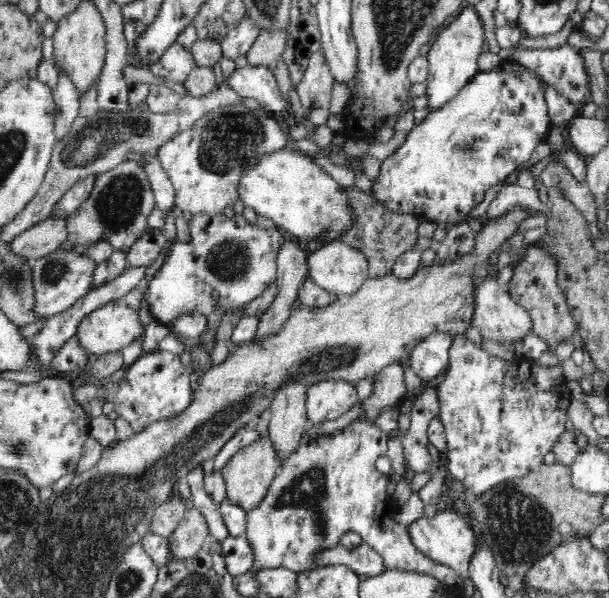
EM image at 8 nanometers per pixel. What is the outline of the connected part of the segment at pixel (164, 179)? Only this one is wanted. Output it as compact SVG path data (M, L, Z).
M156 153L146 155L145 158L144 169L151 177L156 206L158 206L158 210L162 210L164 214L170 216L177 208L174 186L168 175L164 173L164 169L157 162Z

